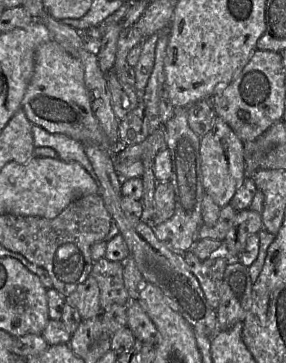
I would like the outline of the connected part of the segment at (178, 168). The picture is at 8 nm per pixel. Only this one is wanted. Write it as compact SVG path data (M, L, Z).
M174 106L173 116L163 126L166 131L166 146L170 152L171 175L169 182L174 191L174 213L168 220L153 226L156 238L171 249L184 253L198 241L199 228L204 224L201 215L201 204L205 194L200 170L200 138L188 124L187 108Z

